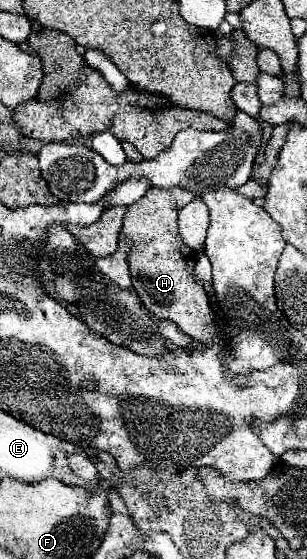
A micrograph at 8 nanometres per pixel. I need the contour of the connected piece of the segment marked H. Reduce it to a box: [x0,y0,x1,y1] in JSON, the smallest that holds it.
[123,188,217,346]

